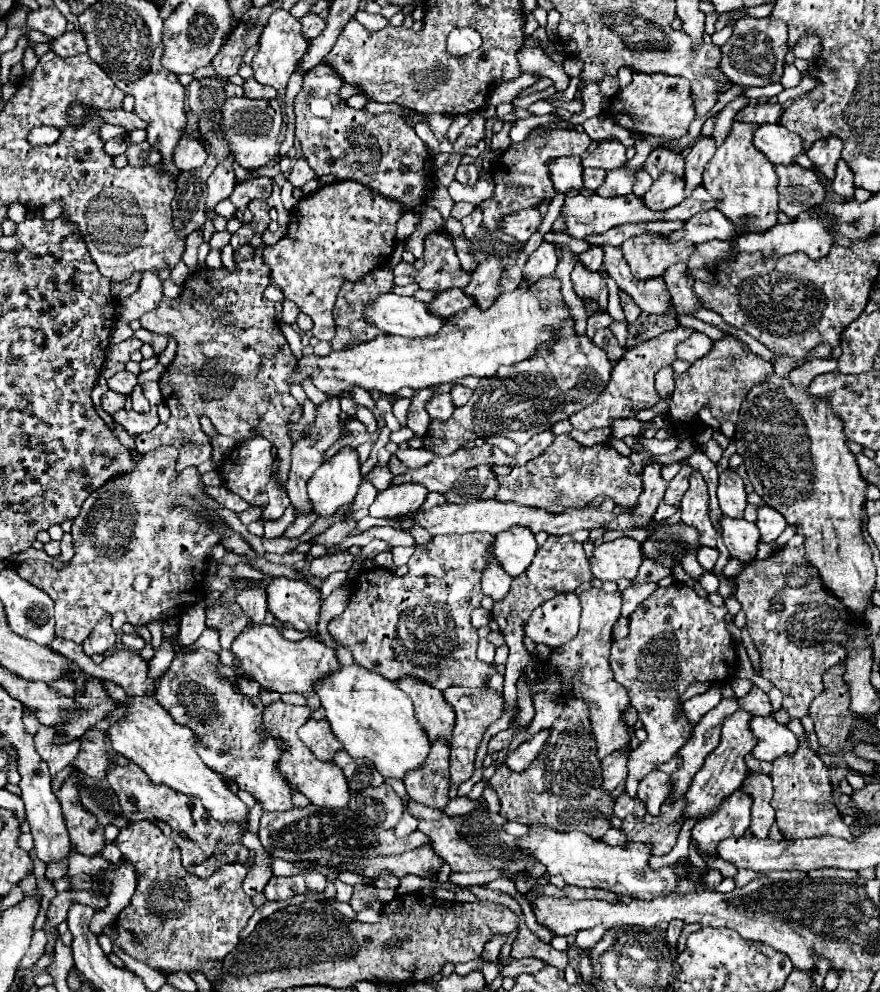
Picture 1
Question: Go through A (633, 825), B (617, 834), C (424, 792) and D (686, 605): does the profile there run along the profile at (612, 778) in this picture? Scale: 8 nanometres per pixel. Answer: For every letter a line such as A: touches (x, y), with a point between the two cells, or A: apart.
A: apart
B: apart
C: apart
D: touches (627, 765)

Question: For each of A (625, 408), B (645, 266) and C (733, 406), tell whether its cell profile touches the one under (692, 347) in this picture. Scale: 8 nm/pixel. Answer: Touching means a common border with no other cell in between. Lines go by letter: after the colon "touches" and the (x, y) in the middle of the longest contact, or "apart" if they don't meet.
A: touches (682, 342)
B: apart
C: touches (705, 355)

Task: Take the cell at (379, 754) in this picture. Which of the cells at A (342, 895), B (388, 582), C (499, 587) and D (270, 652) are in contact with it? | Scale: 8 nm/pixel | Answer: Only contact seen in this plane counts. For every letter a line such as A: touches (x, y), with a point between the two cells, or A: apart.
A: apart
B: touches (376, 672)
C: apart
D: touches (324, 677)

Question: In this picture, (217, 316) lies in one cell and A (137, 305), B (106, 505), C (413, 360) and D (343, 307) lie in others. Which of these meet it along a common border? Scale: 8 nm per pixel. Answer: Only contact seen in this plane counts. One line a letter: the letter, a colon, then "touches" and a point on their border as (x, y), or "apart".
A: touches (152, 310)
B: touches (178, 455)
C: touches (292, 374)
D: apart

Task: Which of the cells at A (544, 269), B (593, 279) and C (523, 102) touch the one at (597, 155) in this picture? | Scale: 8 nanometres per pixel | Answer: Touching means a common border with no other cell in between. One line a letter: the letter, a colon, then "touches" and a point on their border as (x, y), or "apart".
A: apart
B: apart
C: apart

